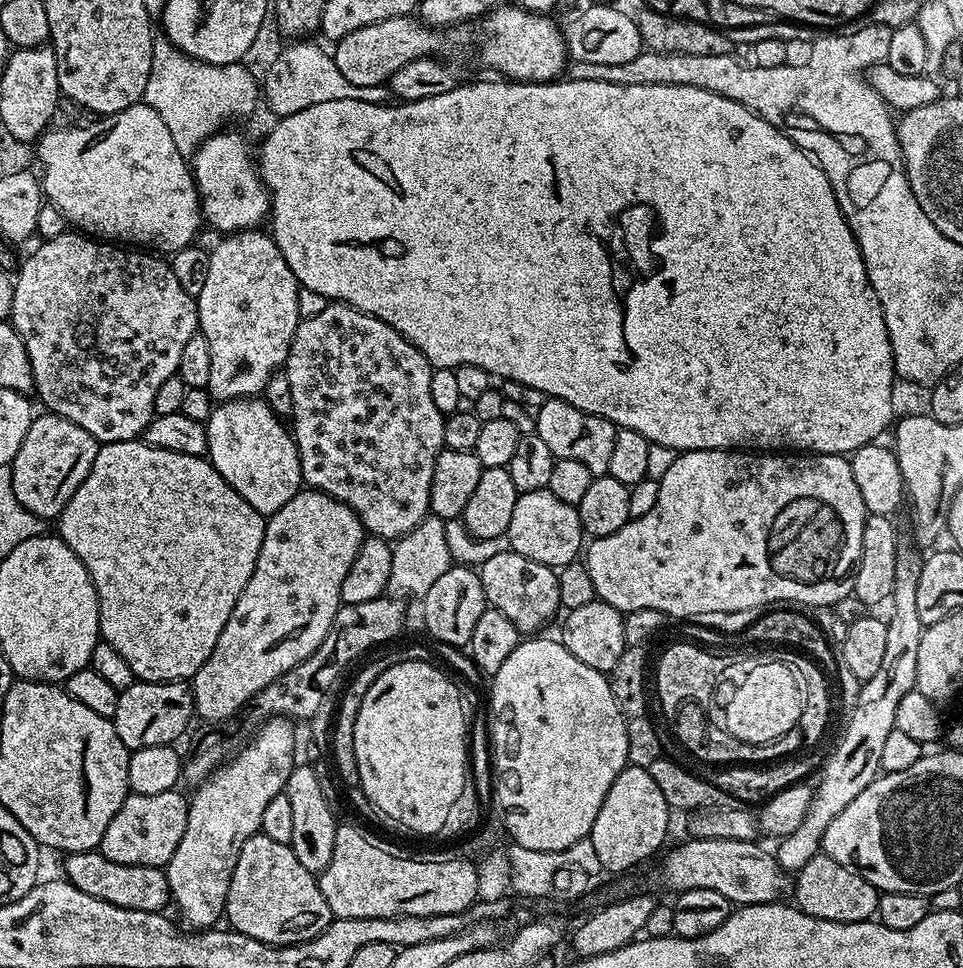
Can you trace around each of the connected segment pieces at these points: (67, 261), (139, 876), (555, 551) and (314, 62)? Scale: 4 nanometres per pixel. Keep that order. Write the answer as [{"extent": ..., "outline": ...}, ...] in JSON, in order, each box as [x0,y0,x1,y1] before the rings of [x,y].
[{"extent":[10,230,200,444],"outline":[[[69,230],[58,234],[58,238],[40,242],[40,245],[25,258],[20,273],[15,273],[14,302],[10,323],[26,346],[26,354],[30,358],[30,366],[36,383],[34,392],[35,395],[40,395],[41,402],[45,404],[43,407],[47,411],[56,413],[57,416],[82,426],[82,430],[89,432],[100,444],[113,444],[143,437],[149,422],[156,415],[154,397],[157,396],[162,382],[176,375],[178,357],[182,355],[186,342],[197,332],[200,319],[196,313],[194,297],[186,294],[186,290],[182,290],[182,285],[178,283],[178,278],[174,278],[174,270],[167,259],[148,250],[133,250],[128,246],[117,246],[115,243],[105,242],[76,230]]]},{"extent":[63,850,170,912],"outline":[[[98,850],[70,852],[63,860],[63,875],[74,886],[78,886],[82,894],[90,894],[90,898],[102,898],[102,902],[110,902],[110,906],[122,906],[126,910],[164,912],[169,907],[170,893],[164,868],[122,866],[118,862],[110,862],[110,858]]]},{"extent":[506,490,582,570],"outline":[[[546,490],[522,492],[517,495],[514,514],[510,514],[510,526],[506,535],[511,551],[522,554],[526,558],[534,558],[534,562],[542,562],[542,566],[553,570],[565,568],[582,552],[582,544],[580,548],[582,529],[577,505],[561,502]]]},{"extent":[262,40,360,117],"outline":[[[296,40],[288,44],[271,64],[264,80],[262,78],[262,96],[275,117],[289,116],[321,102],[356,100],[360,86],[354,86],[343,77],[329,51],[324,52],[310,40]]]}]

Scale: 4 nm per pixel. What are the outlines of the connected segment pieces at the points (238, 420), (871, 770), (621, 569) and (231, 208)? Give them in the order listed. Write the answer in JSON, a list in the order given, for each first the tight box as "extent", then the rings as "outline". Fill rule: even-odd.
[{"extent":[207,398,304,518],"outline":[[[263,398],[225,400],[213,407],[207,422],[207,459],[226,478],[226,482],[254,510],[267,518],[282,510],[290,498],[301,491],[304,475],[300,469],[300,455],[296,438],[289,425],[270,408]]]},{"extent":[774,543,925,874],"outline":[[[901,543],[898,550],[898,562],[894,566],[894,590],[890,607],[892,613],[886,616],[886,651],[882,657],[882,666],[874,674],[874,678],[861,683],[858,700],[851,705],[848,725],[844,728],[844,737],[836,744],[836,749],[823,761],[819,773],[820,785],[815,785],[812,804],[808,807],[806,818],[802,818],[802,826],[794,830],[794,834],[783,837],[774,848],[774,855],[779,864],[784,865],[789,873],[795,874],[810,862],[822,848],[824,831],[870,782],[881,775],[882,749],[890,730],[896,727],[895,714],[898,704],[908,691],[916,687],[918,674],[918,646],[922,643],[925,625],[918,618],[918,578],[922,575],[924,565],[921,553],[912,552],[911,543]]]},{"extent":[583,448,865,622],"outline":[[[723,448],[722,450],[694,450],[693,452],[679,453],[674,462],[674,466],[670,466],[670,470],[666,470],[666,474],[659,481],[660,489],[658,490],[658,500],[654,504],[652,510],[647,511],[641,517],[636,519],[629,519],[628,523],[622,526],[622,530],[618,530],[609,536],[598,536],[591,541],[592,545],[587,545],[586,555],[583,557],[583,564],[590,570],[590,582],[594,582],[594,590],[597,597],[604,600],[610,606],[614,606],[619,612],[629,613],[634,610],[646,610],[653,608],[659,612],[664,613],[665,617],[672,618],[677,616],[677,621],[692,622],[697,618],[708,618],[704,616],[716,616],[719,612],[744,612],[747,608],[760,608],[765,606],[776,606],[781,602],[791,602],[796,606],[804,606],[800,604],[813,604],[816,608],[826,609],[838,603],[840,599],[846,598],[852,594],[852,577],[856,570],[856,563],[860,561],[862,554],[862,526],[864,525],[865,511],[864,503],[862,502],[862,493],[858,491],[858,482],[854,482],[854,470],[852,469],[852,462],[848,456],[818,456],[815,454],[761,454],[756,450],[729,450]]]},{"extent":[190,130,270,234],"outline":[[[221,130],[215,132],[197,150],[196,155],[191,157],[190,167],[192,177],[196,180],[196,189],[200,195],[200,210],[202,220],[205,225],[217,228],[220,234],[231,234],[234,232],[246,232],[256,230],[260,224],[269,219],[270,216],[270,193],[265,186],[257,161],[254,159],[254,148],[244,141],[244,136],[240,132],[228,132],[232,130]]]}]

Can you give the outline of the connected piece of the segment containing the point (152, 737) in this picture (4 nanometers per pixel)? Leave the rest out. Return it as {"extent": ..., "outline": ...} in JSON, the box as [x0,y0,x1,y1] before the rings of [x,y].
{"extent":[110,682,194,750],"outline":[[[184,682],[131,684],[125,692],[120,693],[118,710],[114,710],[110,719],[118,738],[122,738],[130,750],[163,744],[175,745],[176,739],[187,730],[188,723],[194,720],[191,687]]]}

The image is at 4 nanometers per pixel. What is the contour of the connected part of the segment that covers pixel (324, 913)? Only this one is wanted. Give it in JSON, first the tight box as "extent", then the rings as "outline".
{"extent":[224,834,334,944],"outline":[[[262,834],[251,836],[242,846],[224,910],[235,931],[267,944],[312,940],[334,919],[326,898],[322,898],[319,879],[294,858],[292,845],[274,842]]]}

